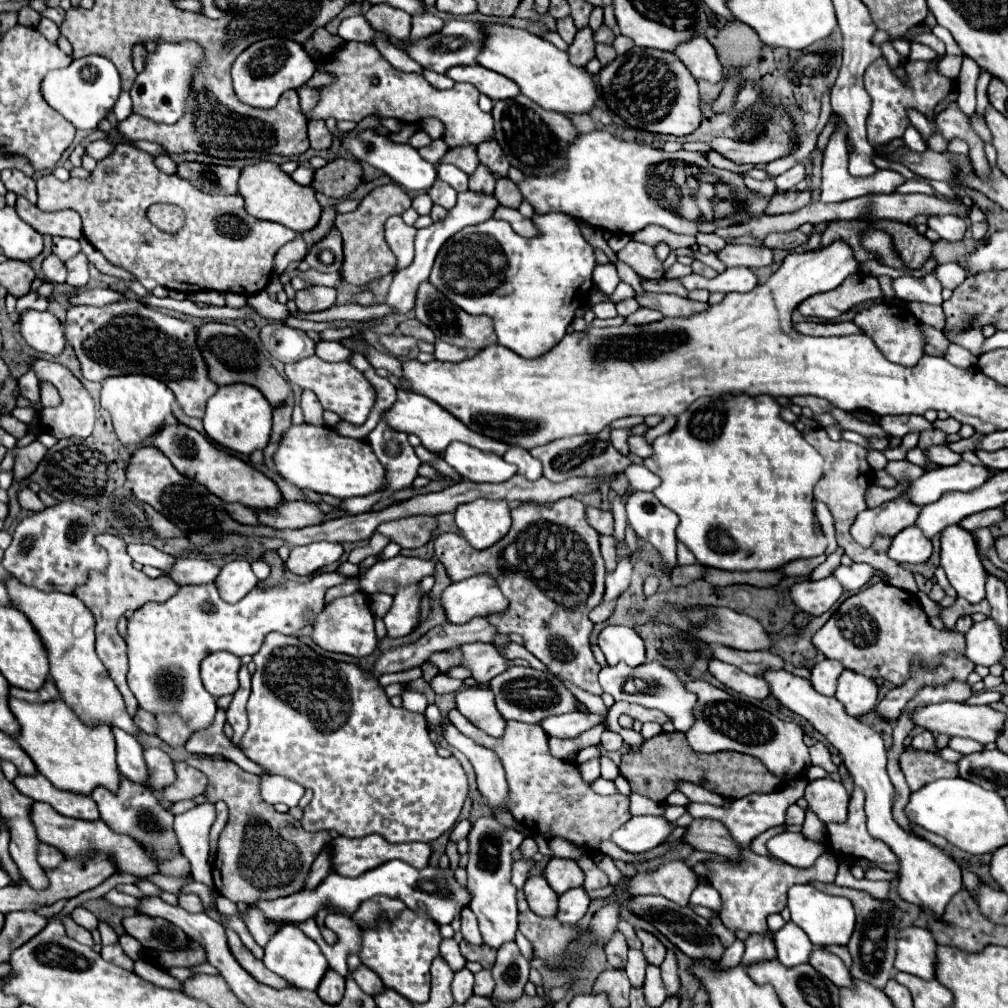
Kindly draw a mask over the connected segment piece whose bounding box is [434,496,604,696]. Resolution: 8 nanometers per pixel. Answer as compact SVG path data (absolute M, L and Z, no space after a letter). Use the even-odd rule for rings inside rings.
M574 496L550 504L524 502L512 510L512 518L510 532L486 550L472 548L460 534L440 534L434 540L436 558L444 564L452 582L474 574L494 576L500 590L510 598L510 608L504 610L504 614L488 616L488 620L498 626L498 632L520 634L526 642L526 650L554 676L600 696L600 664L594 660L588 642L592 632L588 612L600 604L604 594L600 536L586 522L584 504Z

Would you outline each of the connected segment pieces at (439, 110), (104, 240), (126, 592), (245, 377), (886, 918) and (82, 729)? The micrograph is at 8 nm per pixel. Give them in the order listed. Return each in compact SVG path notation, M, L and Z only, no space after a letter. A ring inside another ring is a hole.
M344 42L340 52L336 52L326 62L316 62L318 70L332 72L336 82L320 88L320 102L312 110L314 118L336 118L360 122L370 114L380 114L384 118L396 118L400 122L416 124L428 116L434 116L446 126L446 144L450 148L474 144L494 136L494 120L490 114L478 108L480 92L472 84L456 84L450 90L438 90L426 82L422 74L396 70L372 44ZM374 78L378 82L374 82Z
M118 142L114 144L114 150L98 160L96 168L90 172L88 178L70 178L66 182L60 182L52 174L40 176L36 180L38 186L38 208L46 212L72 208L82 216L84 236L90 240L90 244L102 252L102 256L118 266L128 270L148 292L152 292L156 286L164 286L168 290L178 290L184 294L200 292L200 290L216 290L216 292L236 292L244 296L252 296L266 288L272 276L272 258L280 246L290 242L296 232L292 232L286 226L280 226L276 222L258 220L250 216L244 208L244 198L240 194L234 196L210 196L194 188L188 180L184 180L176 174L168 175L160 172L152 156L140 148L136 148L132 142ZM166 202L176 204L184 208L186 212L186 224L176 234L166 234L158 230L148 218L146 210L150 204Z
M100 534L96 538L96 542L100 546L104 546L110 554L110 564L104 572L92 572L88 584L80 586L76 590L76 596L90 608L90 612L94 614L96 618L96 652L98 652L98 658L104 662L104 666L108 668L110 672L110 678L114 680L116 688L120 690L120 694L124 696L124 702L126 702L126 710L130 716L134 716L136 708L138 708L138 702L136 698L132 696L128 684L126 684L126 674L128 674L128 658L126 658L126 642L122 640L122 636L118 634L116 626L118 626L118 620L124 616L126 610L138 610L142 604L146 604L148 600L156 600L156 602L164 602L168 600L170 596L174 596L180 586L166 574L166 576L160 576L156 580L150 580L148 576L144 576L140 570L136 570L132 566L132 558L130 554L126 552L126 542L118 536L112 536L112 534Z
M220 320L204 322L204 324L200 324L200 328L196 328L196 344L204 356L204 362L208 368L208 378L212 382L216 382L218 386L236 384L236 382L252 384L266 396L266 400L272 406L278 406L290 398L290 394L292 394L290 384L278 374L278 370L272 366L272 362L260 350L256 350L256 346L236 326L220 322Z
M810 882L810 884L816 886L822 892L828 892L828 894L834 894L834 896L844 896L852 902L852 906L856 910L856 928L854 928L854 934L848 942L848 950L850 950L852 960L854 960L854 966L852 966L850 972L856 980L870 982L876 988L884 988L884 984L892 978L892 972L894 972L896 932L900 928L904 912L894 902L890 902L888 898L886 900L876 900L868 892L862 892L862 890L842 888L842 886L824 884L824 882Z
M10 698L10 710L22 726L16 742L30 754L40 774L44 774L58 790L90 796L98 786L116 792L120 772L116 764L116 740L110 726L84 726L80 718L62 702L56 704L24 704Z

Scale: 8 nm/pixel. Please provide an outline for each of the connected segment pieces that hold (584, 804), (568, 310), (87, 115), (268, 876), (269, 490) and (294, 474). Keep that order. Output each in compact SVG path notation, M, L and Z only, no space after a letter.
M456 708L448 712L448 720L476 744L490 748L502 760L506 770L506 780L512 796L512 816L526 824L532 834L554 834L558 838L568 840L570 844L578 846L582 854L576 858L576 864L586 874L584 888L598 890L608 886L608 876L602 872L596 862L594 854L602 840L610 840L612 832L626 824L632 814L628 810L630 798L622 794L614 796L600 796L592 790L592 784L586 782L578 770L578 766L570 760L560 760L550 754L548 736L540 724L524 724L524 722L508 722L506 732L502 738L492 738L480 732L472 722L468 722Z
M562 212L534 214L532 222L540 232L534 238L518 236L508 222L494 218L482 224L466 226L444 242L430 274L430 282L464 312L492 316L498 344L524 358L536 358L562 340L576 308L586 306L588 302L588 292L594 286L592 268L596 266L592 246L584 240L578 222L572 216Z
M86 56L72 60L68 68L52 70L42 80L42 98L58 110L66 120L70 120L76 128L94 130L96 124L106 118L112 110L114 102L120 96L120 76L112 62L102 56Z
M190 758L188 764L208 776L208 800L224 800L230 810L212 866L216 892L232 902L252 904L256 900L290 896L304 888L312 862L332 840L330 834L326 830L306 832L290 814L276 812L260 794L260 776L244 772L226 758Z
M166 424L154 436L152 446L160 448L170 458L170 462L174 464L174 468L180 474L204 484L212 494L220 496L224 502L240 502L254 510L264 510L264 508L274 510L284 500L280 488L268 476L264 476L262 472L252 468L248 462L228 454L226 450L216 448L208 438L204 438L200 432L196 432L184 424Z
M292 424L280 438L274 452L274 464L282 478L302 490L330 494L336 498L366 496L380 490L384 480L384 466L372 452L366 440L340 436L334 428L314 424Z

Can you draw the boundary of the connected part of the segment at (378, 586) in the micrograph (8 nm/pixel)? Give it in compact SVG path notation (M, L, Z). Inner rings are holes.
M398 554L396 558L376 562L370 570L360 576L360 590L366 594L386 592L394 594L396 588L416 584L426 576L434 576L436 562L424 558L408 558Z

